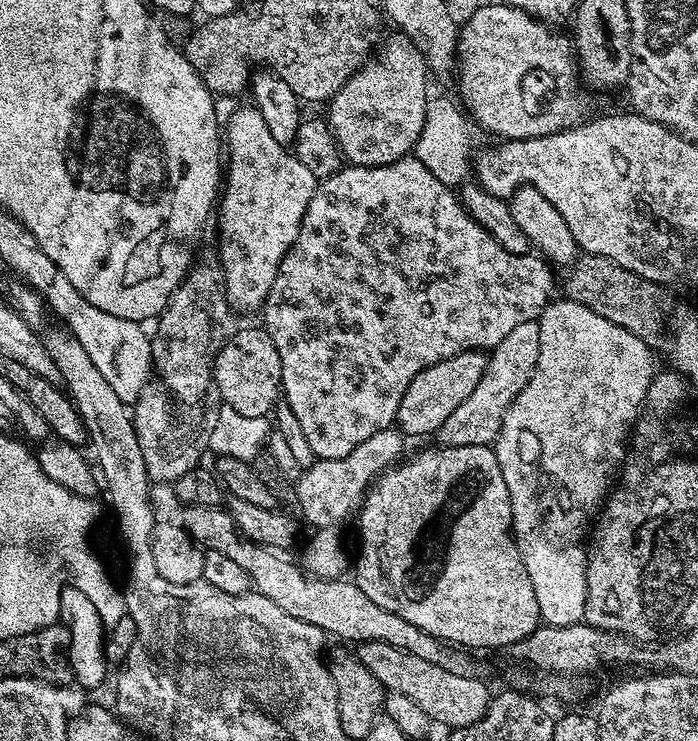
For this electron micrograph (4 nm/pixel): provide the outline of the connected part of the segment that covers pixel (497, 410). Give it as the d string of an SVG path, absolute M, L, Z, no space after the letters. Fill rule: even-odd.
M537 321L522 322L515 330L510 330L498 346L491 349L488 356L486 374L482 374L482 382L474 389L474 394L442 422L442 426L434 433L437 445L449 448L450 446L482 446L491 445L495 441L498 430L502 426L502 418L506 410L522 394L526 382L534 374L538 366L538 354L540 353L540 341L542 339L542 328Z

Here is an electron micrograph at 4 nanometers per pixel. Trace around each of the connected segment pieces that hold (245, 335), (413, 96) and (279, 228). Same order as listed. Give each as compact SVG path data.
M260 326L237 327L235 334L224 343L216 356L215 364L212 365L212 380L220 391L221 401L255 422L261 419L260 416L267 417L276 408L282 396L281 378L282 362L278 358L278 350Z
M403 34L395 35L389 40L387 37L383 41L384 53L380 57L377 55L375 58L369 59L359 72L355 72L345 82L344 87L332 97L327 105L327 108L329 107L328 113L326 113L328 125L332 127L332 132L336 136L341 157L349 165L369 168L398 162L415 149L422 134L430 99L430 92L427 92L430 69L427 60L416 49L416 44L410 37Z
M255 106L240 108L229 118L228 124L226 120L226 144L226 175L222 180L222 195L218 200L218 216L220 212L220 260L218 259L218 267L224 274L224 292L228 295L228 303L232 305L233 309L259 309L263 305L264 299L270 294L270 286L274 286L274 278L278 274L278 266L282 262L282 258L290 250L290 246L294 246L294 242L298 238L302 218L310 206L310 198L316 192L318 177L310 174L310 170L306 170L306 166L302 166L302 162L298 162L298 158L285 145L277 142L274 134L270 132L270 126L266 124L266 118Z

